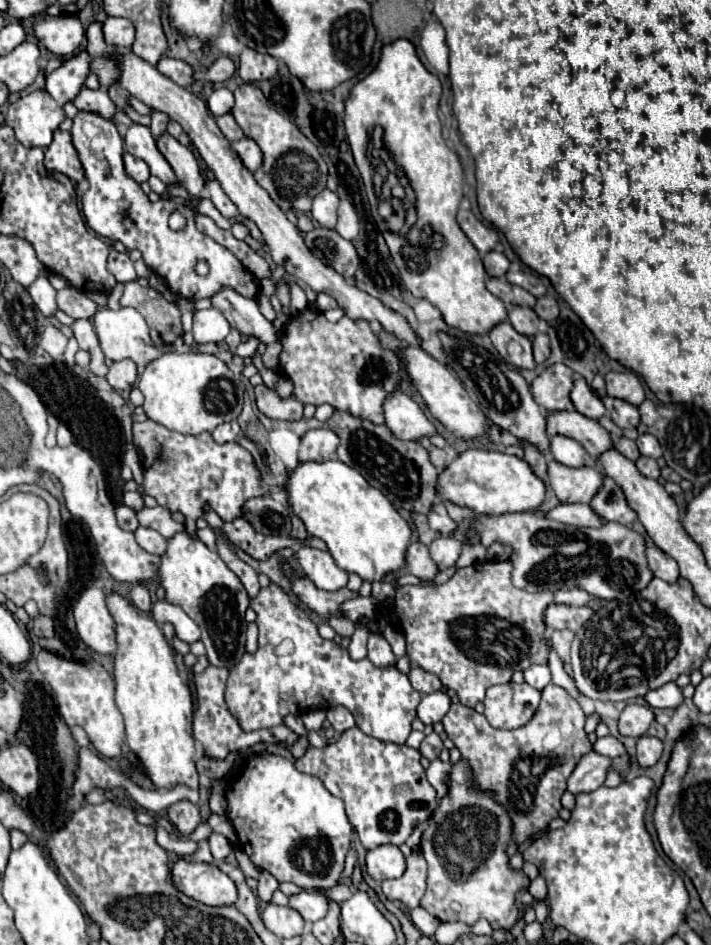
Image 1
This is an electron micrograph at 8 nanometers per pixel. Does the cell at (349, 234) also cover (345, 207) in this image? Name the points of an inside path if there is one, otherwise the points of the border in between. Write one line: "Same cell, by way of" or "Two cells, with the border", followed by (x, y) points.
Same cell, by way of (350, 221)

